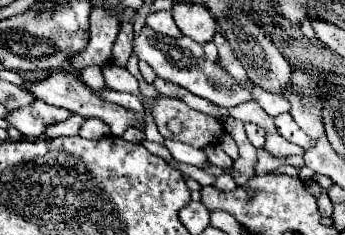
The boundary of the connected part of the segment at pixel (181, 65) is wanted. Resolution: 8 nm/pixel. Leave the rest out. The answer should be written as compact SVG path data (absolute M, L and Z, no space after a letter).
M142 27L140 35L134 39L134 51L138 53L138 57L142 61L146 61L148 65L152 65L152 69L156 71L158 77L172 81L188 91L194 91L194 95L208 99L210 103L218 105L218 107L234 107L240 105L244 101L254 99L250 93L250 85L254 85L252 81L248 81L246 85L240 85L226 69L222 69L218 63L208 61L204 57L204 49L202 45L198 45L196 41L190 41L188 37L166 37L166 35L158 35L158 33L150 33L150 27Z

